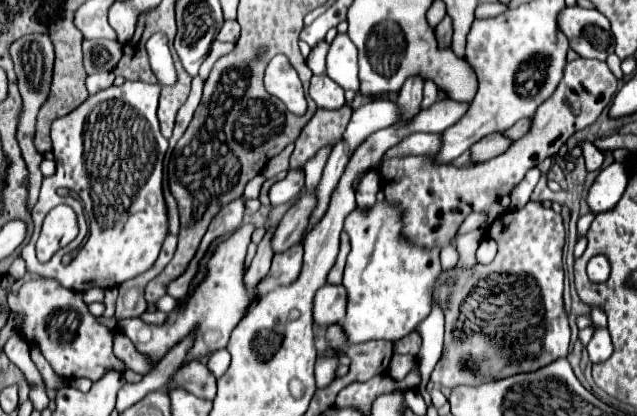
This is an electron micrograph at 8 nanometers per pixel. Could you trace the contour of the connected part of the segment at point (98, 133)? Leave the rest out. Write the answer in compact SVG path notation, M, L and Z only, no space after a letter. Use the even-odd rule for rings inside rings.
M125 82L123 86L111 86L103 92L97 92L95 96L89 96L79 108L75 108L71 114L57 118L51 126L51 140L53 140L53 154L55 154L55 174L45 178L41 184L39 200L31 210L34 224L33 235L27 242L27 246L21 252L21 258L27 264L27 270L37 276L47 278L59 278L59 282L65 288L71 288L75 292L87 292L95 286L107 290L115 288L121 282L135 278L149 270L153 262L159 256L161 244L167 236L167 210L163 202L163 156L167 152L167 140L159 132L159 120L157 120L157 102L159 102L159 86L157 84L145 84L145 82ZM69 186L73 192L81 196L81 202L77 202L71 196L59 196L57 188ZM57 204L69 204L75 212L83 212L89 222L89 238L79 248L79 254L73 258L71 264L61 264L65 248L59 250L49 262L41 264L35 256L35 242L40 235L42 224L47 210L55 208Z

